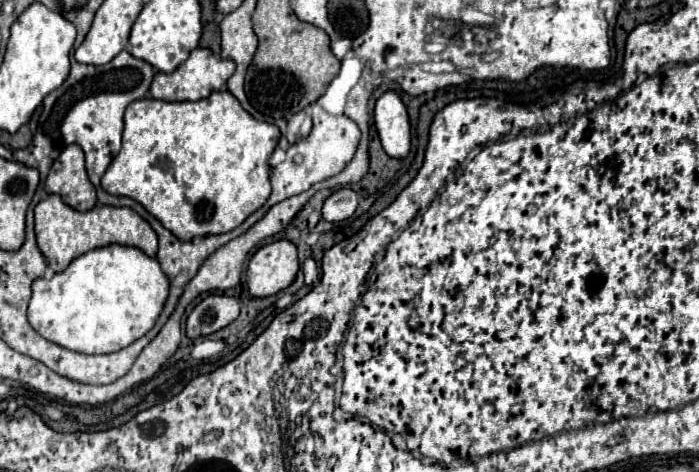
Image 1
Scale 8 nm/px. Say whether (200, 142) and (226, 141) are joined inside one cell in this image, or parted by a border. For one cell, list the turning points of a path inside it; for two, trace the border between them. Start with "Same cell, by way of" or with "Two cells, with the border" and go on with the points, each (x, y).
Same cell, by way of (213, 143)

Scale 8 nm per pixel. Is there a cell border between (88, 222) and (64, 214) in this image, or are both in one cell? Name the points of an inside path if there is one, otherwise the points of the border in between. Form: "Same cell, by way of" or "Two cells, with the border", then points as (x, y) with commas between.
Same cell, by way of (76, 218)

